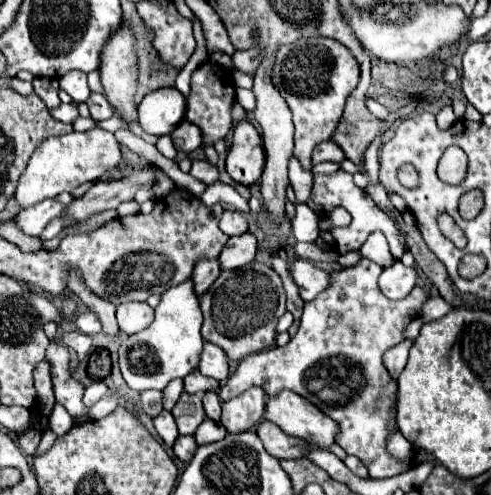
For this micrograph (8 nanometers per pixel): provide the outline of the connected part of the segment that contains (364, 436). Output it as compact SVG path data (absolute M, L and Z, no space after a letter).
M361 259L359 265L355 265L355 267L333 271L331 287L325 289L323 293L319 293L319 297L315 297L313 301L305 303L299 331L295 333L295 337L291 337L289 345L271 347L271 349L265 349L251 357L245 357L239 363L237 371L227 379L227 383L221 385L221 389L217 393L221 401L227 401L227 399L241 395L243 391L247 391L251 387L261 387L269 397L277 395L283 389L295 391L297 395L305 397L315 407L319 407L327 417L337 421L337 425L343 429L343 443L339 443L339 447L343 447L347 451L347 455L355 455L359 461L363 461L369 475L375 479L405 473L427 459L427 451L423 451L415 445L407 459L397 459L387 451L387 439L393 433L397 433L397 423L395 423L397 381L391 379L381 357L387 349L391 349L393 345L397 345L405 339L405 335L403 335L405 327L419 315L419 311L421 311L423 303L429 299L429 295L425 293L423 287L415 285L413 293L407 295L407 299L391 301L377 287L379 273L381 273L381 267L369 259Z

